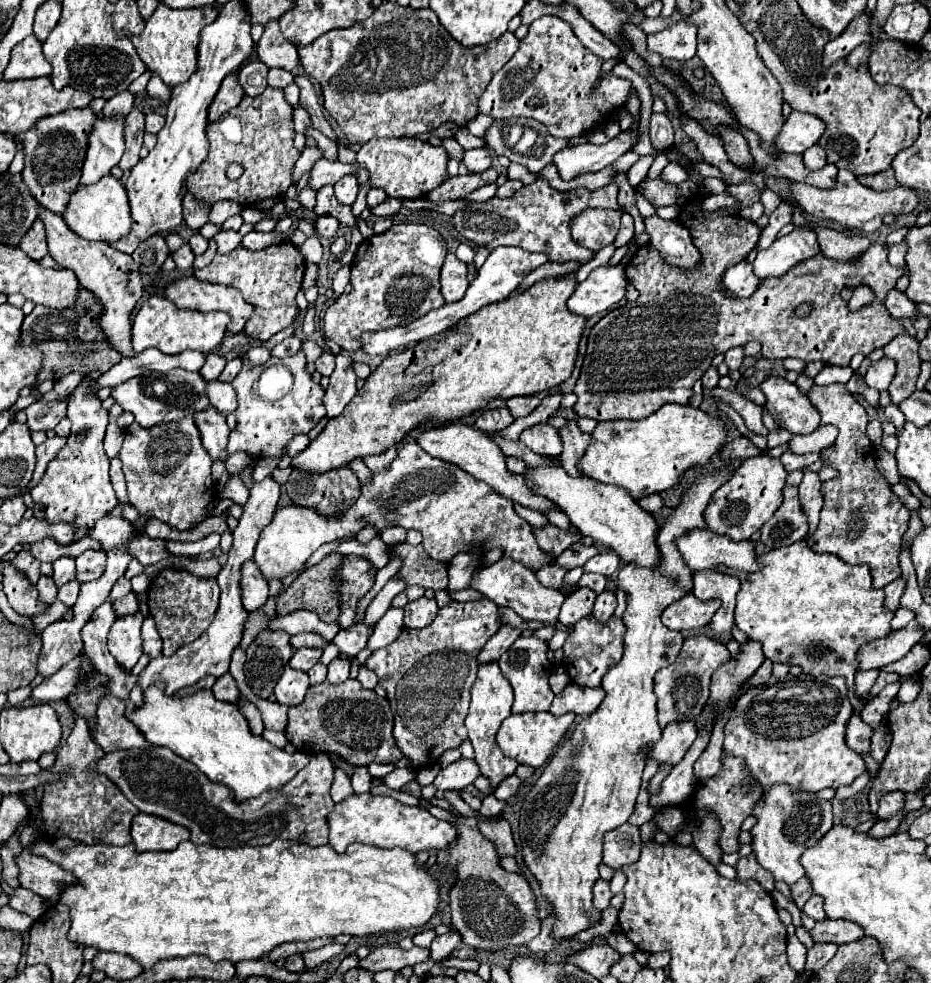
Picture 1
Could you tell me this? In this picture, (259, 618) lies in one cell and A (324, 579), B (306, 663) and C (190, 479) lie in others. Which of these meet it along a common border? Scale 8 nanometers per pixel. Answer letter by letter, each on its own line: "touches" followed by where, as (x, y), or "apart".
A: touches (276, 603)
B: apart
C: apart

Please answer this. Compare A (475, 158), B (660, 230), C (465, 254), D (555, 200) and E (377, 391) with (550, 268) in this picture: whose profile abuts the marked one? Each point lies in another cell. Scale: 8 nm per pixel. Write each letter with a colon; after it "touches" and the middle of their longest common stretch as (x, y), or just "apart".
A: apart
B: apart
C: apart
D: touches (564, 262)
E: touches (541, 280)

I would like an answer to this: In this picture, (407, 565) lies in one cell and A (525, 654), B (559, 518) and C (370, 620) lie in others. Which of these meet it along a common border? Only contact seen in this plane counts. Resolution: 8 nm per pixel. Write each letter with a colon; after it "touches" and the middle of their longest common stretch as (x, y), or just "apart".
A: apart
B: apart
C: touches (401, 581)

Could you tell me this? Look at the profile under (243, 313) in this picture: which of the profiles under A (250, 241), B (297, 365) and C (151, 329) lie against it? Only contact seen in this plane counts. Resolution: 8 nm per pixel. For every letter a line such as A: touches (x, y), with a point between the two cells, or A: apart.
A: apart
B: apart
C: touches (199, 311)

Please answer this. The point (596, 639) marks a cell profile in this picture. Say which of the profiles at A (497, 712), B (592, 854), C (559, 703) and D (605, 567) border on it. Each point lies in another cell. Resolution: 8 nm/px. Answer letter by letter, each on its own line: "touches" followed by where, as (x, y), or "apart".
A: apart
B: touches (622, 653)
C: touches (584, 685)
D: apart

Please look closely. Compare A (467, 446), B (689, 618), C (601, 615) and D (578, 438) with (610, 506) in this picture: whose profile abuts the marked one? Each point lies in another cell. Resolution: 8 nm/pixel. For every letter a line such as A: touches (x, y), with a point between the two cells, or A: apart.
A: touches (540, 494)
B: apart
C: apart
D: touches (570, 474)

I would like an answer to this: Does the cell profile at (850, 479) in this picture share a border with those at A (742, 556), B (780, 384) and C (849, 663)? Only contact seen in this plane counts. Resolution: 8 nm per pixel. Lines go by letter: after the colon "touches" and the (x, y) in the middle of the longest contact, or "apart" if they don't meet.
A: apart
B: touches (815, 407)
C: touches (844, 562)

